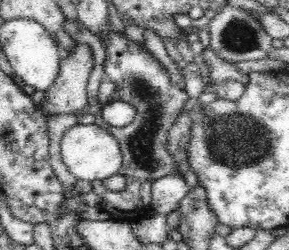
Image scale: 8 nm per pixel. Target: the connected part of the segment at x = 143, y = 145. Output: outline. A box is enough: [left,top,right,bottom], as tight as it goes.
[91,30,189,221]

